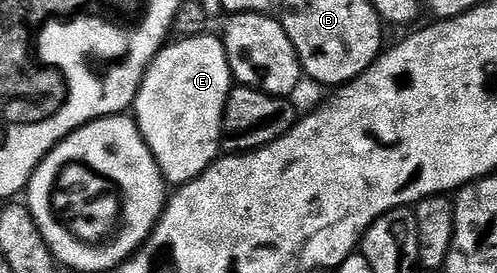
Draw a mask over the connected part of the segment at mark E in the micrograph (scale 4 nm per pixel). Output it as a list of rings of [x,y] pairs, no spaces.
[[[218,35],[191,36],[188,40],[170,44],[160,48],[159,55],[147,67],[139,92],[135,95],[133,119],[139,126],[144,142],[159,163],[164,180],[168,185],[182,186],[196,180],[220,155],[223,111],[233,87],[233,77],[227,51]]]

